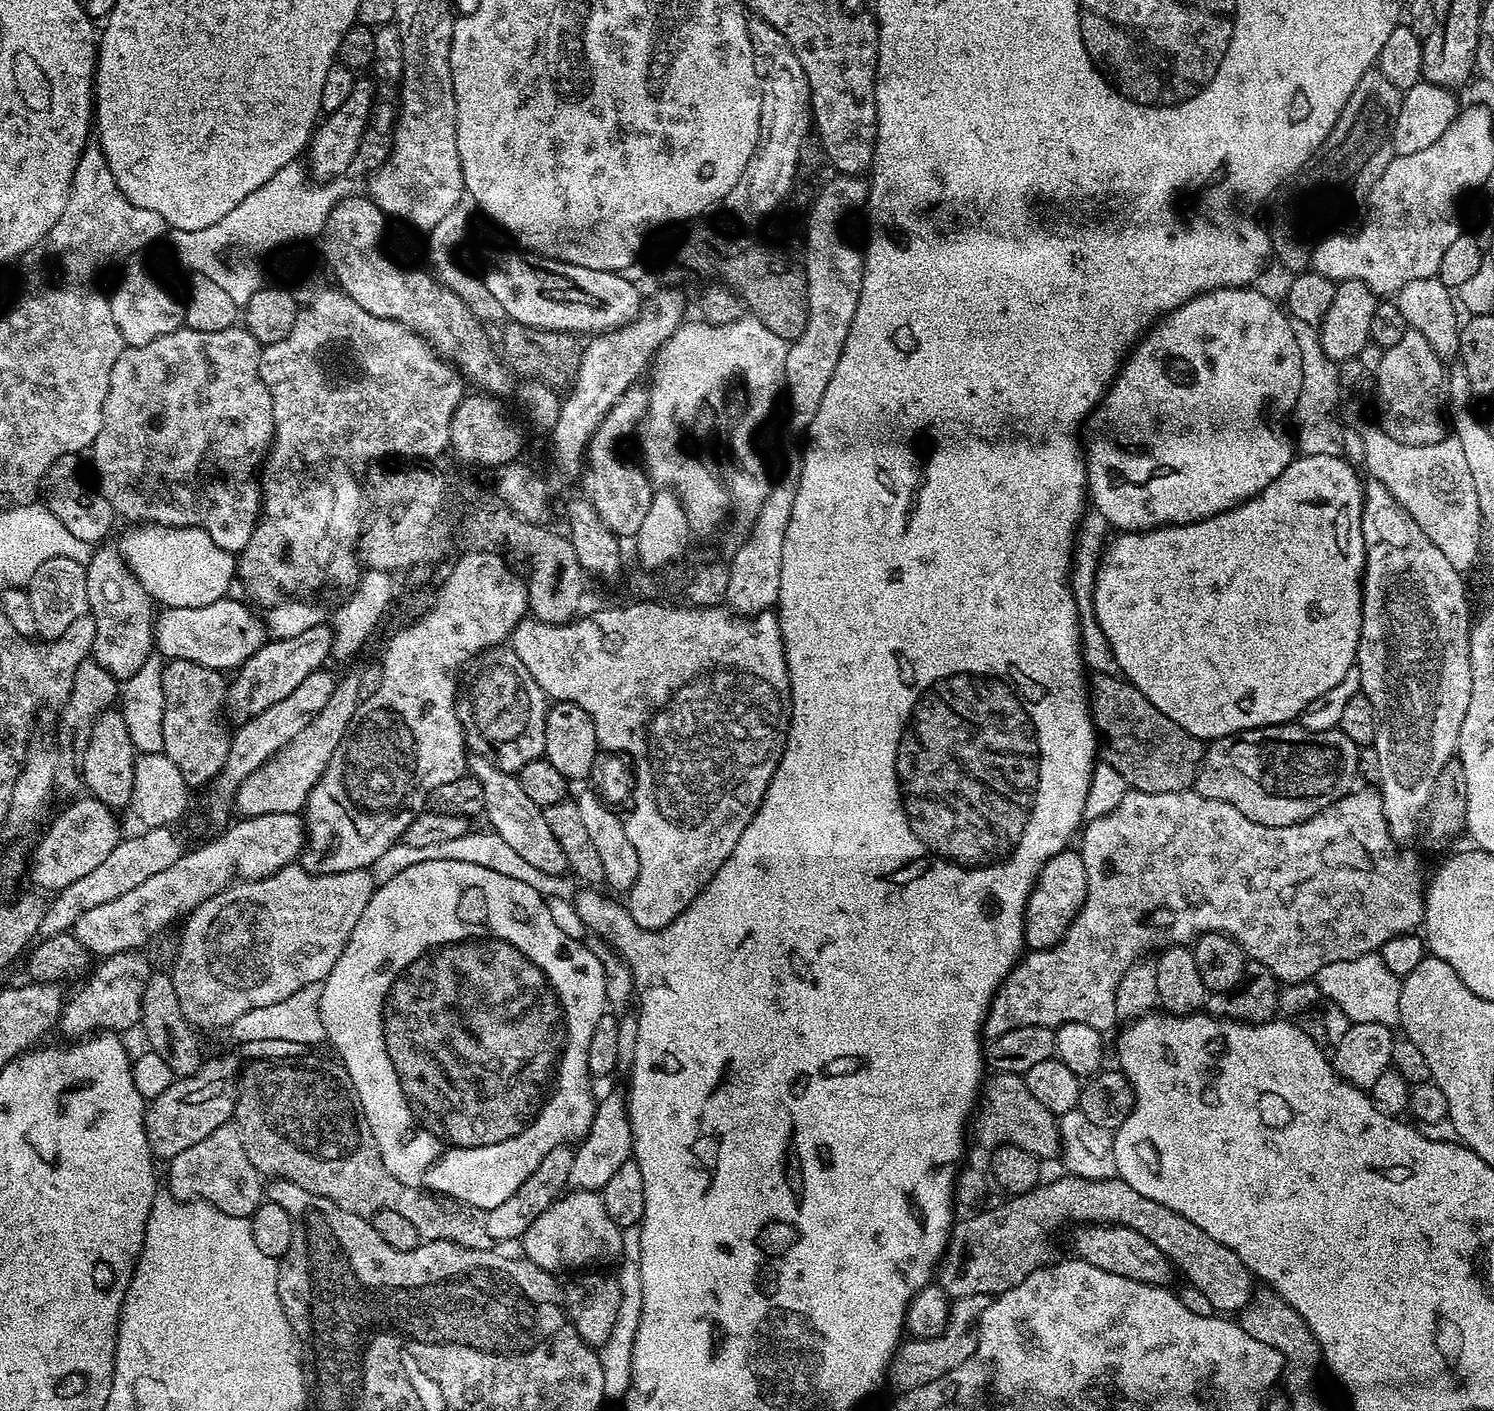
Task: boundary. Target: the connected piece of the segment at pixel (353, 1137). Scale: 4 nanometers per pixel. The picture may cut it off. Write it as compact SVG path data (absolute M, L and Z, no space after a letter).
M301 1054L294 1060L257 1059L255 1062L252 1062L249 1068L247 1065L241 1071L236 1094L234 1124L235 1127L240 1129L240 1137L246 1146L246 1158L250 1158L250 1162L259 1170L261 1177L289 1180L290 1182L294 1182L294 1186L302 1186L302 1190L310 1190L310 1194L318 1194L322 1198L330 1198L342 1210L350 1210L350 1214L358 1214L365 1218L373 1217L376 1212L383 1208L394 1210L395 1213L402 1214L407 1221L411 1221L411 1225L418 1230L421 1241L424 1242L445 1240L446 1242L454 1242L463 1248L473 1248L474 1250L482 1250L483 1248L491 1249L494 1241L492 1241L489 1232L486 1230L485 1209L472 1208L469 1204L463 1204L462 1201L456 1200L452 1196L441 1196L422 1188L406 1186L406 1182L398 1182L398 1178L394 1178L394 1174L390 1174L390 1170L386 1170L386 1166L382 1162L382 1154L378 1150L378 1142L374 1142L374 1134L366 1122L364 1112L360 1109L360 1100L356 1096L350 1074L346 1071L343 1064L337 1062L335 1059L332 1060L323 1060L320 1056L307 1056L307 1054Z

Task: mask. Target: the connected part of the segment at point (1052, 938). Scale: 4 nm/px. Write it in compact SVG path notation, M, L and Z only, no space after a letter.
M1065 850L1047 860L1036 876L1030 898L1024 907L1024 943L1033 952L1059 944L1066 930L1086 902L1086 862L1079 851Z

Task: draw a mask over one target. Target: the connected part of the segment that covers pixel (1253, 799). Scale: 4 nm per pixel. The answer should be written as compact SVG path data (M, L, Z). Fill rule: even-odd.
M1299 722L1271 724L1265 728L1247 728L1241 732L1235 732L1229 736L1223 736L1222 738L1213 740L1205 747L1204 756L1200 760L1200 768L1196 772L1194 790L1198 794L1202 794L1202 798L1214 798L1218 802L1226 802L1230 806L1242 810L1242 814L1246 814L1246 818L1250 818L1250 822L1258 822L1262 826L1294 826L1295 824L1301 824L1303 820L1309 820L1310 817L1318 814L1326 806L1338 802L1343 796L1353 791L1355 784L1352 783L1355 782L1356 771L1360 768L1360 752L1361 749L1357 744L1350 738L1346 738L1346 734L1340 731L1339 728L1311 732L1303 728Z

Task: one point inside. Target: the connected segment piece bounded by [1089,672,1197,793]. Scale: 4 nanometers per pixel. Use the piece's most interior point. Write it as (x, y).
(1135, 737)

